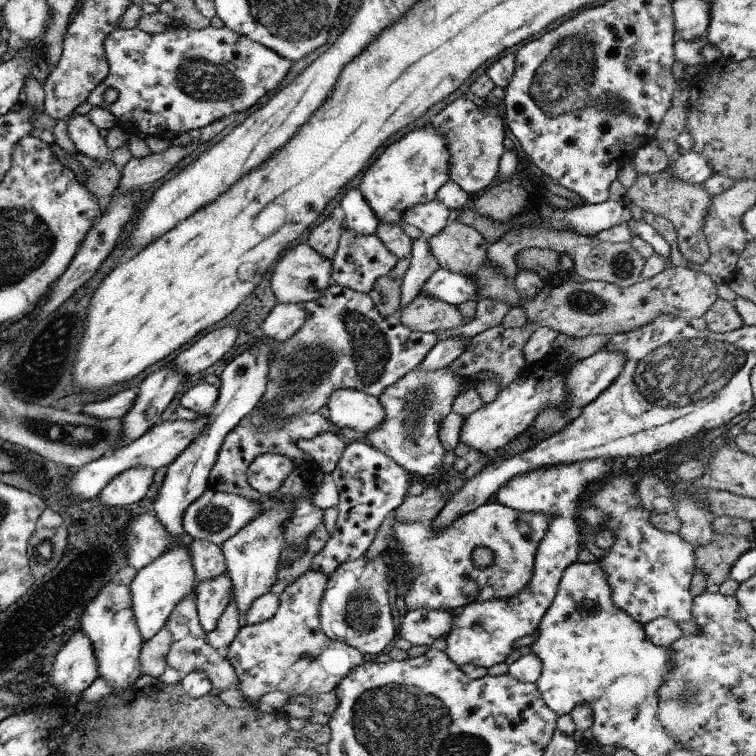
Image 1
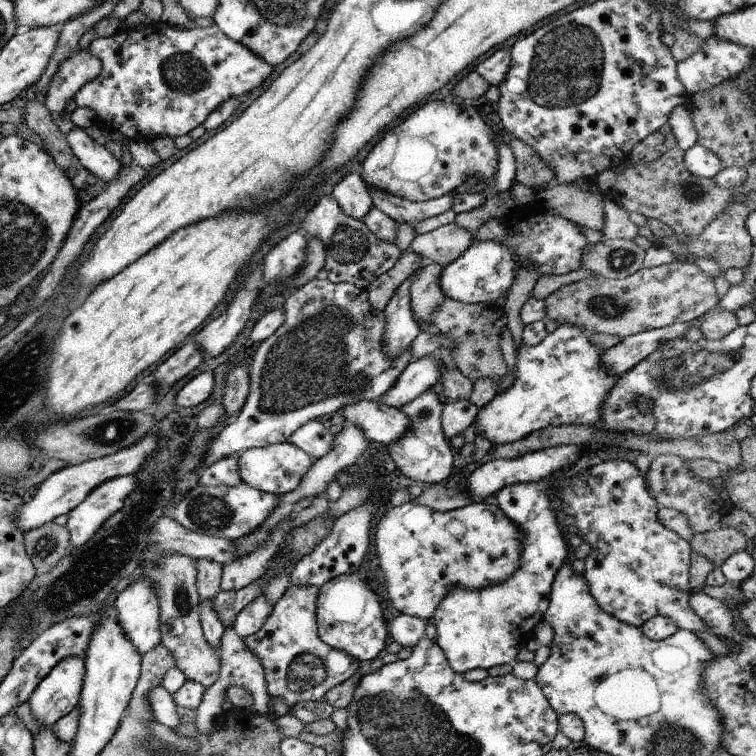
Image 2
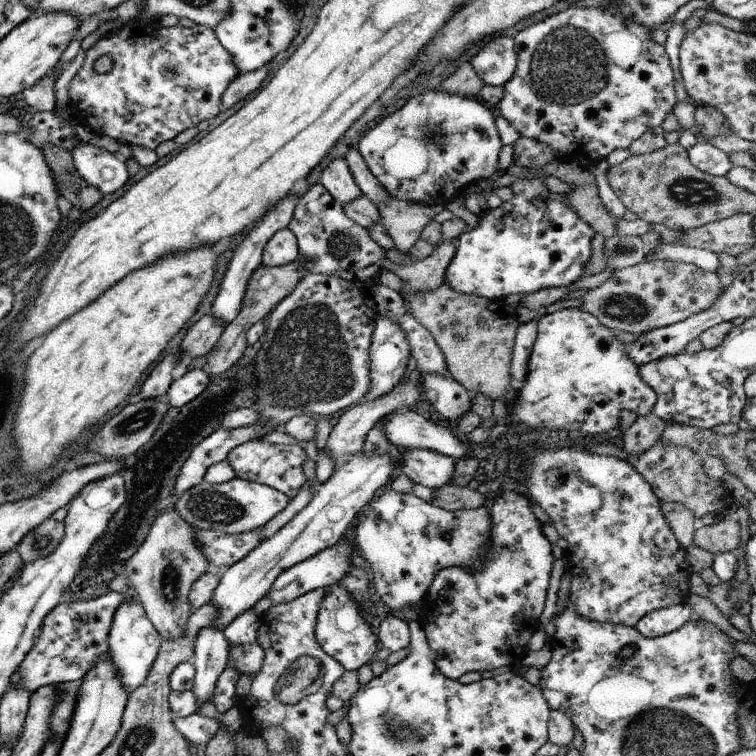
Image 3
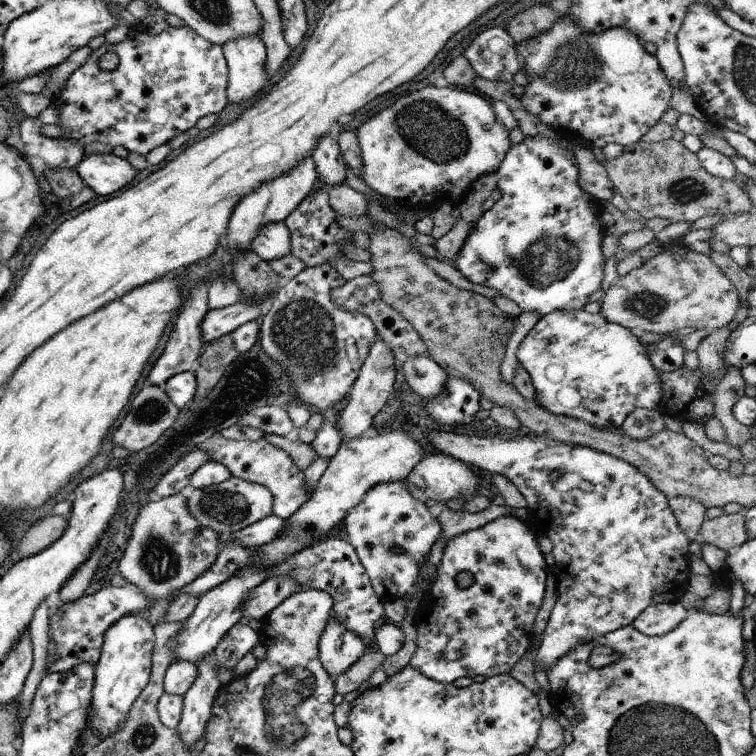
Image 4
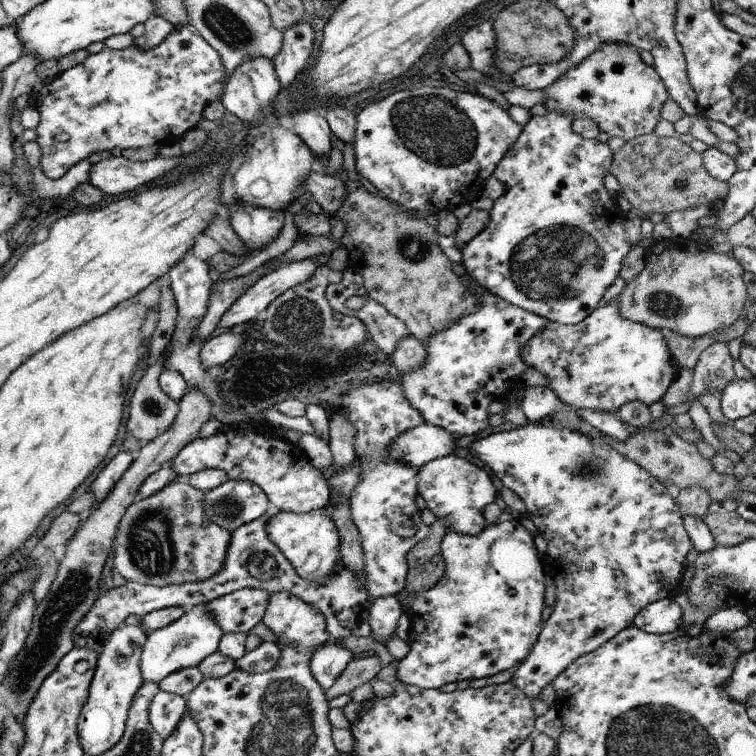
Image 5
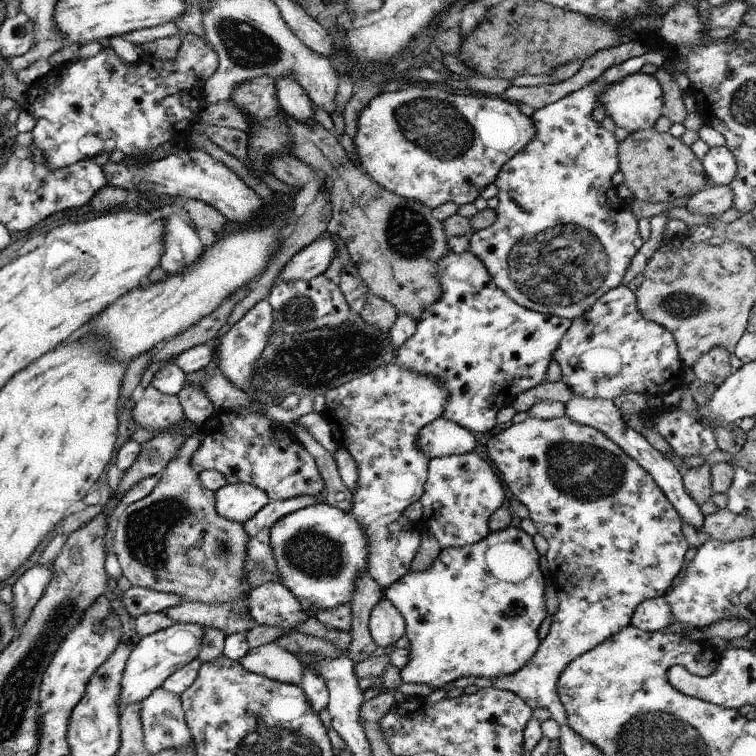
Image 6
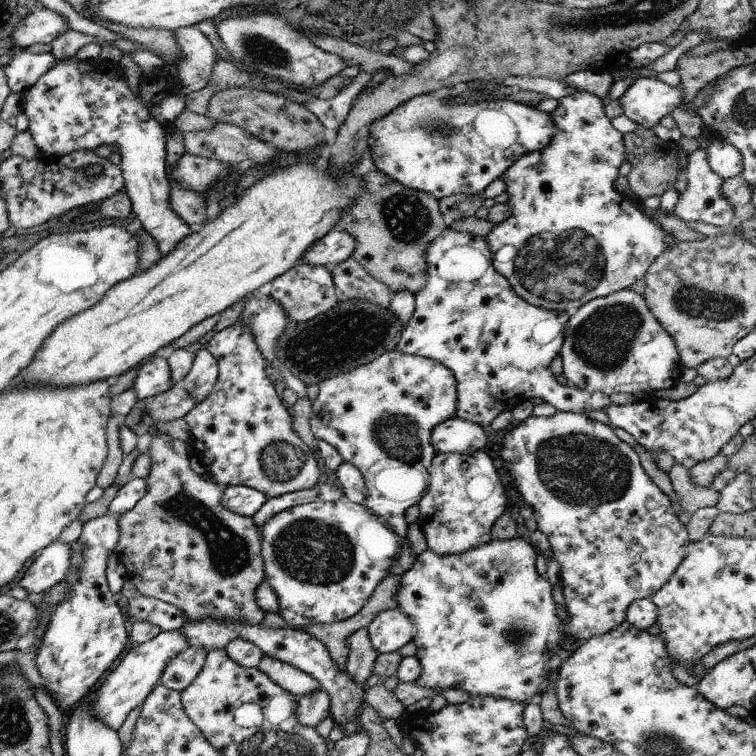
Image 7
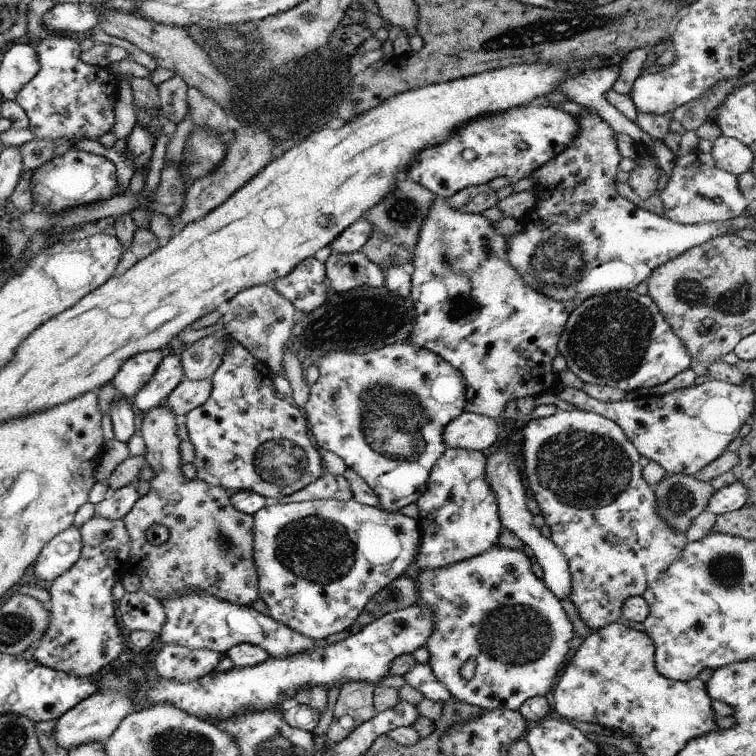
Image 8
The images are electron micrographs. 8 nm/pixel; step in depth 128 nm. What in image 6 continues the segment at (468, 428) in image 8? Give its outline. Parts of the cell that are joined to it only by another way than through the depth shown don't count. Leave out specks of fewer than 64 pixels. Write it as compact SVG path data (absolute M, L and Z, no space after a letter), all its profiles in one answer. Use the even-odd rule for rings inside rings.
M440 417L423 426L417 434L417 448L427 454L428 460L471 453L475 443L475 437L469 430Z

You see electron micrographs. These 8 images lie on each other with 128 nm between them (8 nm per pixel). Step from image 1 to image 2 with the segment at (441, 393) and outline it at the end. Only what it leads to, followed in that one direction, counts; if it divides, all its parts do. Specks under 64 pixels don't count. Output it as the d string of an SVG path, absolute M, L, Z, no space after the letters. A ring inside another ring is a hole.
M428 389L398 408L409 418L409 428L403 432L403 436L389 442L384 450L393 465L407 479L435 485L450 475L453 456L440 428L442 402L437 400L433 390Z

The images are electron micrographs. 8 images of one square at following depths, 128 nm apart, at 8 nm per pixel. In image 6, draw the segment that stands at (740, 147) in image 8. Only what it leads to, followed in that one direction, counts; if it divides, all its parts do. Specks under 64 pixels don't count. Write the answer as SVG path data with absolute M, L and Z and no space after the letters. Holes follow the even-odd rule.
M725 147L710 148L700 161L705 177L712 185L729 185L736 173L736 163Z

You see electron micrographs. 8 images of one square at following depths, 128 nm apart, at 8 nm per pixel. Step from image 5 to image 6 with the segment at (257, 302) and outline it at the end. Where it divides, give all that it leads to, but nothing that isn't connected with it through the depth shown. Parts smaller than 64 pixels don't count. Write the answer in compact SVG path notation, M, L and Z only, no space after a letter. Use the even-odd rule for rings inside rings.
M327 233L319 236L289 258L275 281L309 280L319 276L335 260L336 252L336 244Z

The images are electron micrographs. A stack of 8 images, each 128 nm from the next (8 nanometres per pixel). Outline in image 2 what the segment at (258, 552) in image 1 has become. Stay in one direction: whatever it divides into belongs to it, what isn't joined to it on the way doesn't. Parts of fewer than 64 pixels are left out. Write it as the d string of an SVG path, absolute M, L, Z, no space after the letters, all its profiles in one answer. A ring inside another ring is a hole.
M343 422L342 427L340 432L333 435L333 442L331 442L327 454L322 458L313 460L312 466L307 470L306 474L303 474L299 486L295 486L295 490L291 490L291 492L287 492L287 494L279 495L279 498L277 498L277 506L271 510L269 518L265 518L265 522L263 522L257 530L253 530L249 536L243 536L243 538L237 538L237 540L233 541L233 544L235 544L237 548L235 548L235 554L233 554L232 559L237 560L237 558L249 554L259 542L265 542L265 536L269 534L269 530L271 530L273 526L277 526L277 522L281 522L285 516L289 516L289 514L293 512L293 504L297 504L301 498L308 496L313 498L313 496L317 496L317 494L325 493L325 488L329 486L329 480L333 480L334 476L340 470L359 463L365 457L367 450L369 450L369 442L367 438L363 436L363 432L361 432L355 424L351 424L351 422Z

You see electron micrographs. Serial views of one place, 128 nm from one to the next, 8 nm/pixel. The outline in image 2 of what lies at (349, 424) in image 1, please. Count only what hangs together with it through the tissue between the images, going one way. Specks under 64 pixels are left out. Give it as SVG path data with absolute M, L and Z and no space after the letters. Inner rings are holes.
M377 400L353 402L339 408L344 423L355 424L368 442L386 447L389 442L403 436L409 428L409 418L398 408L389 408Z

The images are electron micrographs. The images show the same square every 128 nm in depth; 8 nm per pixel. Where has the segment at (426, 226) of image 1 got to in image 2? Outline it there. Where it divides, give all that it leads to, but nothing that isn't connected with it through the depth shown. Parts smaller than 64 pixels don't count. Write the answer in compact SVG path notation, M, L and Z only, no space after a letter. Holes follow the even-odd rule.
M367 186L367 196L371 200L372 207L383 212L388 218L391 218L396 224L416 224L421 220L427 220L431 216L443 214L453 206L453 194L430 199L429 201L410 202L406 199L398 198L393 194L387 194L383 190L375 190Z

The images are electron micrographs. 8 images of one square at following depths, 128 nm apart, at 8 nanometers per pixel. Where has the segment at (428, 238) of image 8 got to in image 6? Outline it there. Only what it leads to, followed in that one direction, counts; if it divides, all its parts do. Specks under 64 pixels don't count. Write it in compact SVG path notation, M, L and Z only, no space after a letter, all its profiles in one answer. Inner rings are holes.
M471 248L461 253L447 250L437 262L435 278L439 282L441 296L435 304L431 304L431 308L421 314L421 318L416 321L415 332L405 338L403 344L395 350L395 363L411 372L433 376L445 384L449 398L440 418L455 422L471 433L485 434L495 426L494 419L499 409L510 406L517 395L529 388L545 383L545 372L553 358L553 352L571 321L515 304L503 290L495 286ZM575 396L574 400L565 402L563 406L565 406L565 415L571 422L591 426L599 430L603 436L609 438L618 448L621 448L629 458L633 458L652 477L657 486L659 486L661 492L665 494L669 503L675 508L677 514L679 514L680 520L685 522L685 524L689 524L699 534L698 531L702 530L705 517L699 512L699 507L695 504L693 498L685 492L682 477L679 475L675 464L671 460L667 460L663 454L653 448L638 432L627 428L625 422L621 420L622 415L617 411L611 400Z

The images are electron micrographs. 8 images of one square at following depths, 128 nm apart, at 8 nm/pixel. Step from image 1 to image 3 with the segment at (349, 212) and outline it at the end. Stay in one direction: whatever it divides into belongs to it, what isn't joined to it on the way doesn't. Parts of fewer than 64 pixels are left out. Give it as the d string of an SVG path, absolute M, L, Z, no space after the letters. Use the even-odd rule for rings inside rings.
M343 159L331 161L322 170L319 183L322 184L325 191L329 192L333 200L336 200L340 205L347 204L362 194Z

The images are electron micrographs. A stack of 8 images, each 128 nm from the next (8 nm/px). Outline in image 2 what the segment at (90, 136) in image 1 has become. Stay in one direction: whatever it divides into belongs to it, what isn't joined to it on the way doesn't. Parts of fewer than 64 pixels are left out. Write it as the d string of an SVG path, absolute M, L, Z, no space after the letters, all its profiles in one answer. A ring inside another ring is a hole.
M74 126L71 132L67 132L65 139L79 165L89 174L103 180L106 185L117 176L120 163L105 149L105 146L89 138L82 128Z

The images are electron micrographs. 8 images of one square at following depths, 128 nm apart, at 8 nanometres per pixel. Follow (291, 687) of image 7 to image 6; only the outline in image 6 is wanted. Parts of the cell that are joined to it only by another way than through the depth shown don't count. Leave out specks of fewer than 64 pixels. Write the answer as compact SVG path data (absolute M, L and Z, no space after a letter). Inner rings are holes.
M275 641L249 649L239 664L248 672L281 684L297 686L303 676L303 668L297 657L279 648Z

